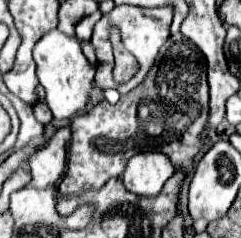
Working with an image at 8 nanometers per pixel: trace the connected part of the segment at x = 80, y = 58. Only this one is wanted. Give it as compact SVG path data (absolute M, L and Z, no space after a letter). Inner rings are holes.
M58 28L46 32L34 46L34 62L38 66L38 80L46 90L46 104L52 110L54 120L74 118L86 106L90 96L90 86L94 80L94 66L82 54L76 36L68 36Z

